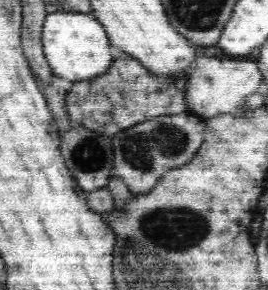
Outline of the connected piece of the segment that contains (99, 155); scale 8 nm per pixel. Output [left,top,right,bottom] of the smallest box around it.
[60,125,113,191]

